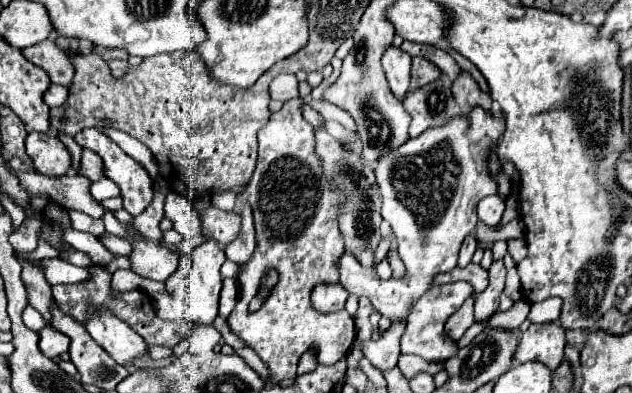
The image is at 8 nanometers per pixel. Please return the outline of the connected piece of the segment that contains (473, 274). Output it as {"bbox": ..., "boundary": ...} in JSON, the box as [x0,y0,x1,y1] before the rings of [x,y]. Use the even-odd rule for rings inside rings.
{"bbox":[434,262,488,298],"boundary":[[[470,262],[464,268],[457,266],[452,271],[444,273],[444,275],[438,275],[438,277],[434,277],[434,284],[442,285],[459,280],[467,281],[472,285],[472,296],[475,298],[488,286],[488,271],[484,270],[480,264]]]}

